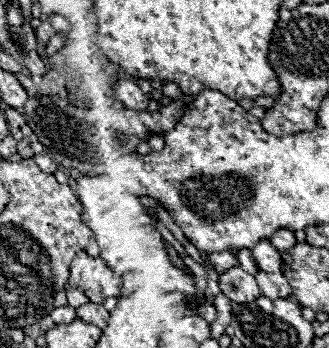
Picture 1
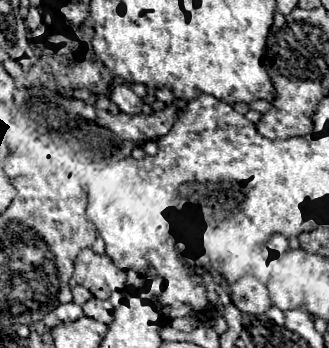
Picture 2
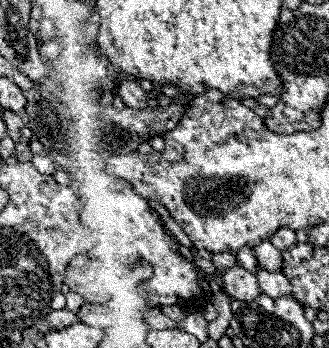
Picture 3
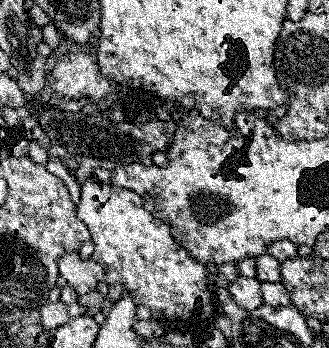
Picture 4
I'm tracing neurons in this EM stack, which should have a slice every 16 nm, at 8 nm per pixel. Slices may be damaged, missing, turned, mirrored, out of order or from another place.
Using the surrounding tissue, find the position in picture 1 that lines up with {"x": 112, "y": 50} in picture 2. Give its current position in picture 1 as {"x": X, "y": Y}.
{"x": 117, "y": 46}

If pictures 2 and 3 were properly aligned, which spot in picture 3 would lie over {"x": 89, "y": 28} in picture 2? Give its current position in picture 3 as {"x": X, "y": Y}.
{"x": 94, "y": 23}

